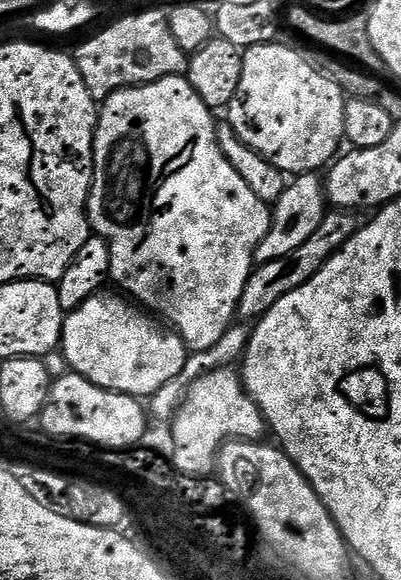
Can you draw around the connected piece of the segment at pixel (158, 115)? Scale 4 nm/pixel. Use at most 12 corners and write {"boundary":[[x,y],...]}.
{"boundary":[[188,78],[99,108],[92,231],[194,353],[273,221]]}

